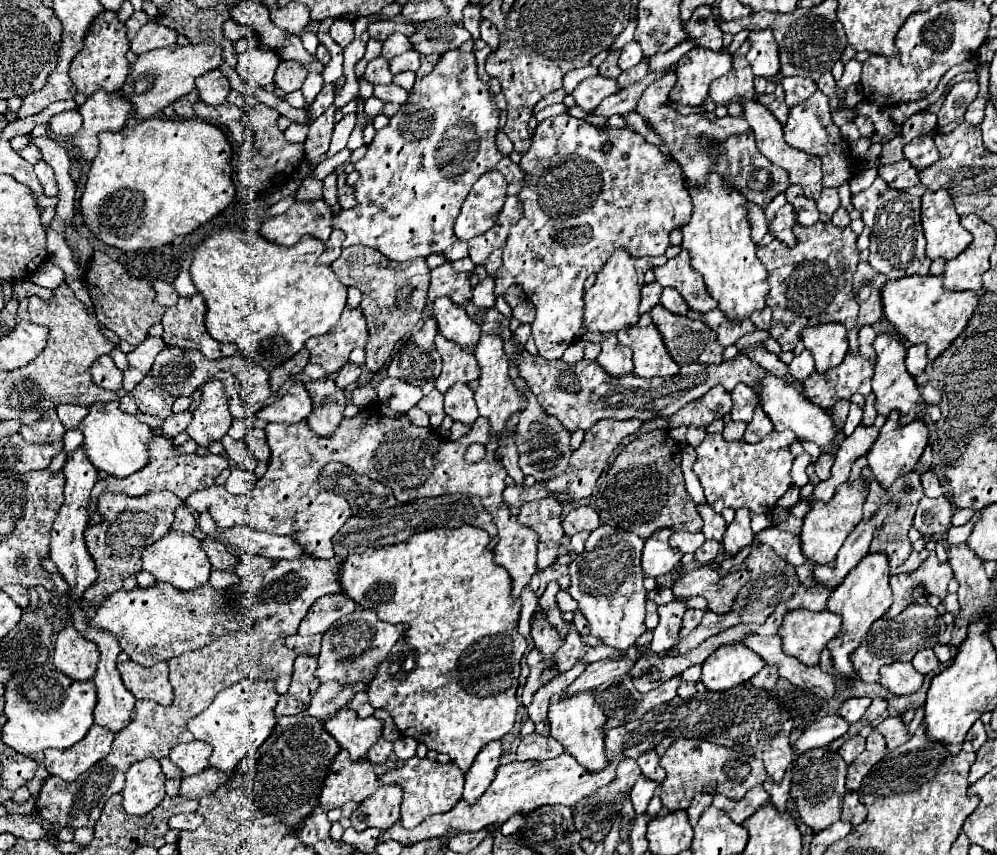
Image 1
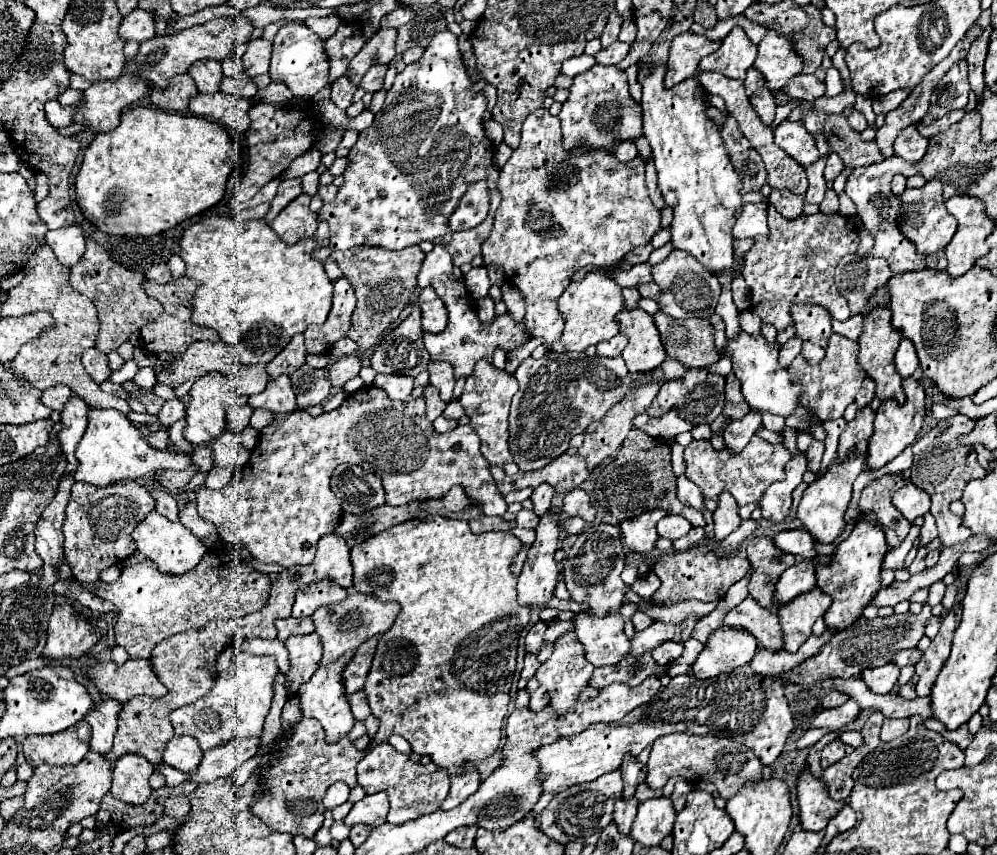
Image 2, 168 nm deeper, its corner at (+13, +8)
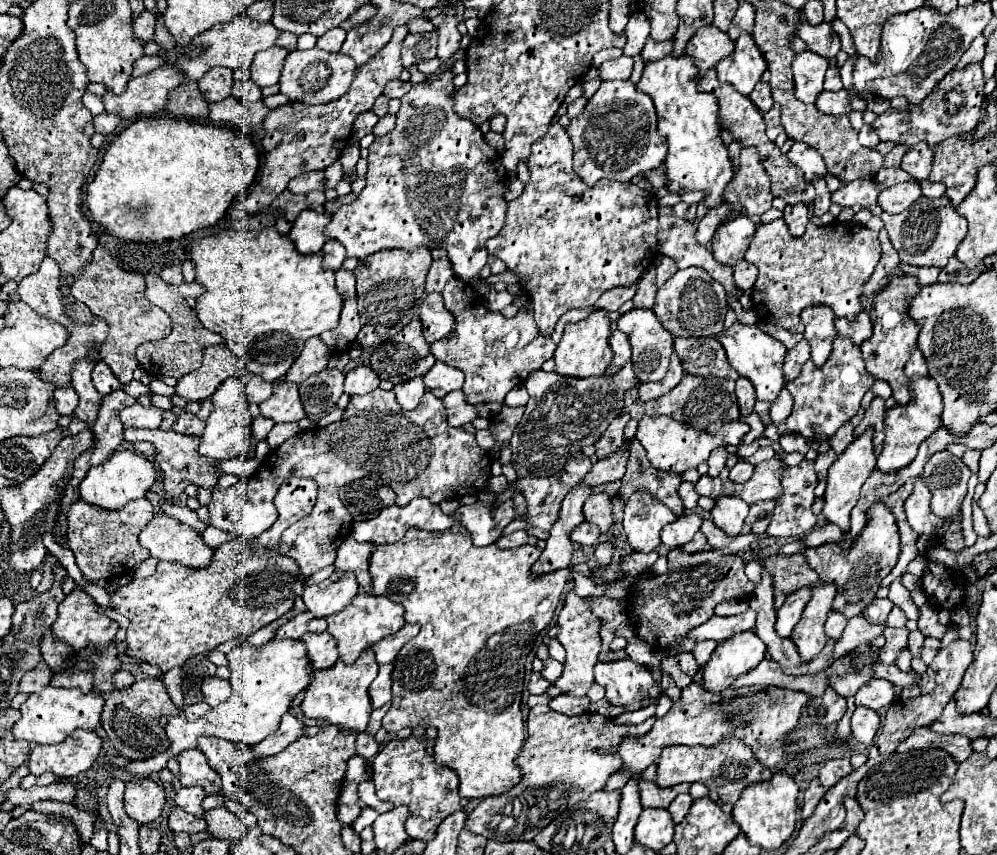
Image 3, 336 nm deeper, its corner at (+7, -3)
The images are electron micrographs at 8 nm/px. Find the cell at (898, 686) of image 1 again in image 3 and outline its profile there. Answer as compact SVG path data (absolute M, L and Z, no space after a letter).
M872 678L856 692L856 706L866 706L870 710L882 710L894 700L894 686L888 680Z

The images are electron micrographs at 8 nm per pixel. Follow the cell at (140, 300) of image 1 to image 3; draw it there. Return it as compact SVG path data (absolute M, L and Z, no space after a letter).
M96 246L92 262L74 280L72 296L108 324L108 338L100 346L100 358L112 368L114 376L124 388L128 382L132 382L132 372L138 368L134 358L136 348L144 342L154 342L168 336L172 326L168 314L144 298L144 276L140 272L122 270L104 246Z

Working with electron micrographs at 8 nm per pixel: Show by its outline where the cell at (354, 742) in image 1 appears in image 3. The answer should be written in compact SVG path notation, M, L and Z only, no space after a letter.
M368 648L354 664L344 664L338 660L334 666L326 670L316 670L310 686L306 688L306 696L300 704L306 718L326 718L334 726L342 726L344 730L364 732L372 714L368 686L378 674L378 664L374 660L374 650Z

